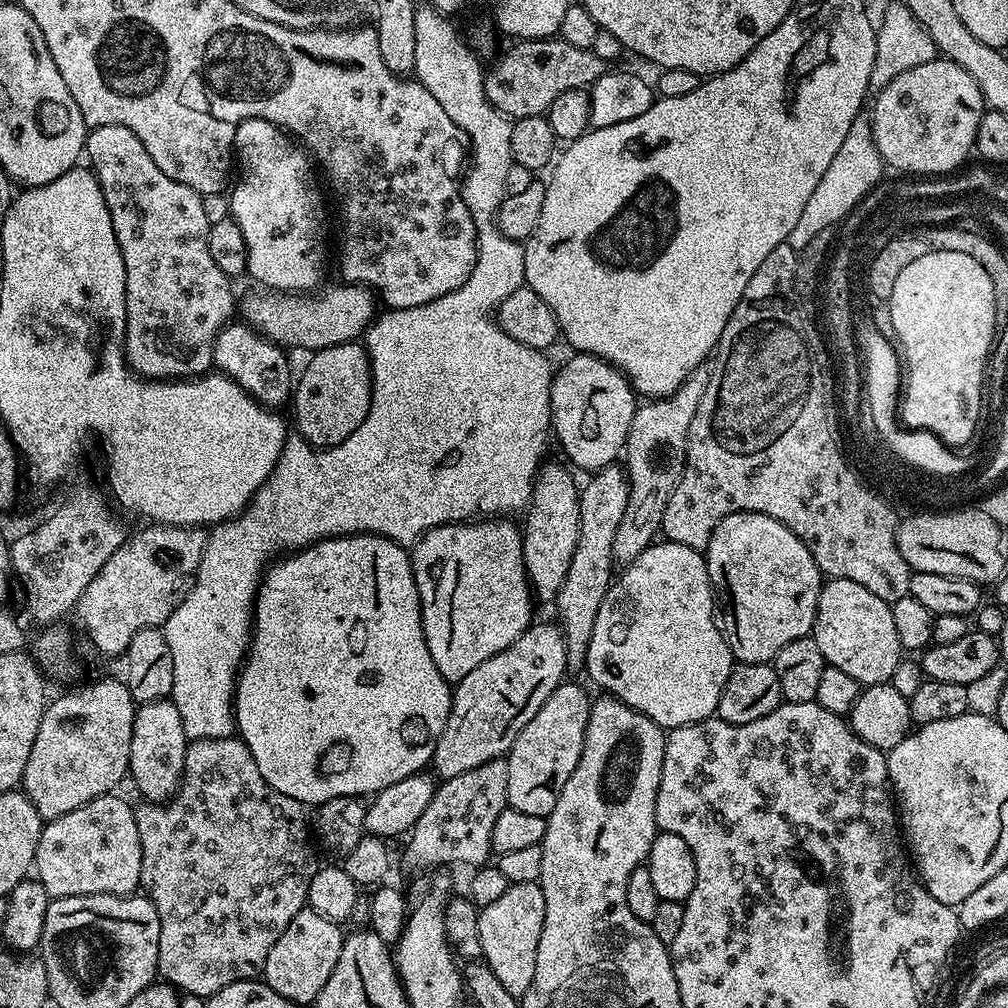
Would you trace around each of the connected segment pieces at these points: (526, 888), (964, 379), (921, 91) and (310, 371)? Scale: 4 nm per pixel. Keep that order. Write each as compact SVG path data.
M539 883L534 884L509 884L506 894L502 898L490 902L490 906L479 909L478 942L482 942L483 963L494 970L498 982L502 982L505 990L510 990L518 998L523 998L526 990L534 982L534 966L538 962L538 938L542 938L542 926L546 918L546 898L542 894Z
M944 250L942 252L931 252L906 266L902 270L900 281L894 285L894 295L892 295L892 316L894 324L892 325L892 335L899 351L902 353L902 364L908 375L908 404L910 405L910 414L914 414L916 424L928 424L928 428L936 428L944 440L964 440L968 432L972 432L972 420L976 417L976 391L980 384L980 360L984 356L984 347L988 345L988 332L992 332L992 308L994 307L994 287L990 276L970 254L958 254L954 250Z
M937 58L898 74L884 88L875 93L871 101L872 137L878 146L878 154L884 159L889 169L897 168L900 172L922 172L918 174L947 174L961 167L964 159L976 147L978 126L986 111L984 95L978 90L978 82L962 70L952 60Z
M353 342L321 348L313 351L309 356L312 357L309 358L304 373L301 376L299 373L294 384L294 395L290 400L290 409L292 408L293 414L296 415L295 431L313 448L333 448L346 442L346 438L350 438L350 434L354 434L354 430L358 430L358 426L362 426L362 422L370 410L372 367L368 361L368 350L363 343Z

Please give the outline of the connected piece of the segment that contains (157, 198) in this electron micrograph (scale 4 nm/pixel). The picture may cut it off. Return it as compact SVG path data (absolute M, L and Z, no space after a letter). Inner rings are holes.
M98 126L91 129L86 136L86 160L90 165L90 171L96 175L96 181L100 184L100 189L104 195L106 206L110 210L110 218L114 226L114 234L118 246L122 250L122 262L126 266L126 326L124 327L124 356L128 360L128 367L138 376L150 380L167 380L169 378L195 378L203 376L213 367L212 355L214 354L214 342L216 335L224 329L234 316L234 300L232 304L232 284L233 281L218 266L214 266L214 258L210 258L208 249L208 223L206 222L205 211L203 210L203 197L190 186L182 182L174 182L174 178L162 174L146 154L146 146L138 142L134 130L126 130L126 126Z

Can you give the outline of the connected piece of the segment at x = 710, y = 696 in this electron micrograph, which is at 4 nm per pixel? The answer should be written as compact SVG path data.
M653 542L634 562L623 569L624 572L615 577L608 586L608 593L602 598L602 606L598 606L598 618L594 618L594 630L590 634L590 646L586 661L586 673L607 695L616 697L626 706L646 714L659 728L671 730L681 728L694 722L716 716L718 698L722 698L722 686L726 686L726 678L730 678L734 667L734 657L728 648L728 642L721 625L718 623L718 600L712 591L707 559L690 546L682 546L671 542Z

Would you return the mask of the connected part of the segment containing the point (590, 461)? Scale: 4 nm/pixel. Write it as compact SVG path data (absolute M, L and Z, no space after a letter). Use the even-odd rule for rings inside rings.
M572 354L561 368L555 369L550 386L550 410L552 411L552 432L554 440L572 459L573 469L581 468L584 474L597 472L608 464L617 463L616 455L625 451L628 443L630 422L638 407L638 393L633 390L632 383L623 372L619 372L613 364L608 364L597 356Z

